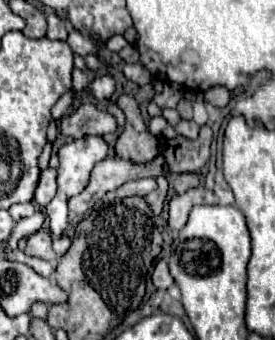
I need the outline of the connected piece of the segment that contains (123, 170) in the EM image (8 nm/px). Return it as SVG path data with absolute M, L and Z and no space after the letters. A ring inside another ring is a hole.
M156 156L148 164L132 164L126 160L118 160L118 158L106 158L94 166L88 186L80 194L76 194L68 200L68 208L74 214L84 214L106 192L112 192L120 184L134 180L134 178L146 178L146 176L156 178L160 174L166 174L164 168L166 168L166 164L164 164L162 156Z

